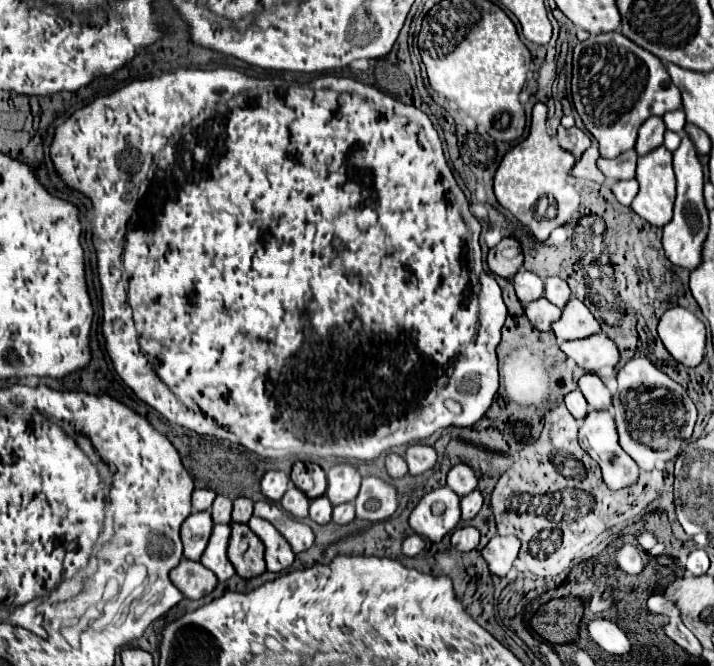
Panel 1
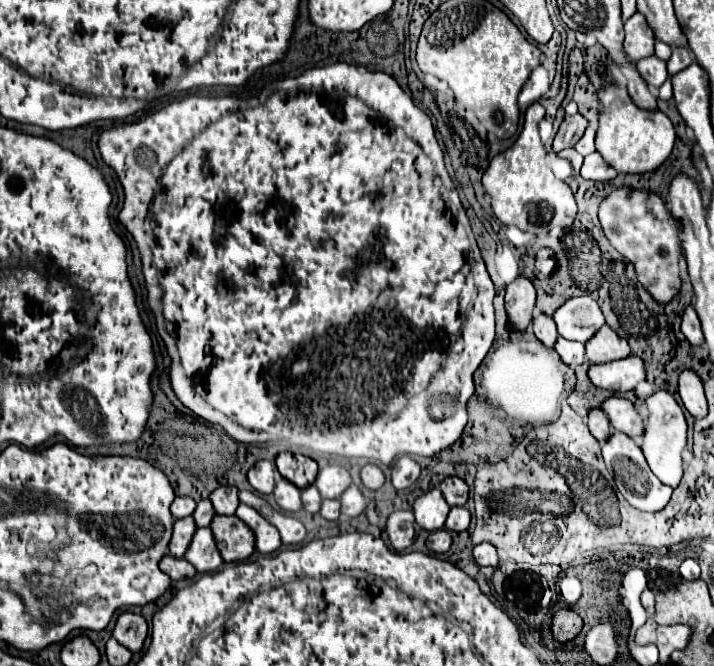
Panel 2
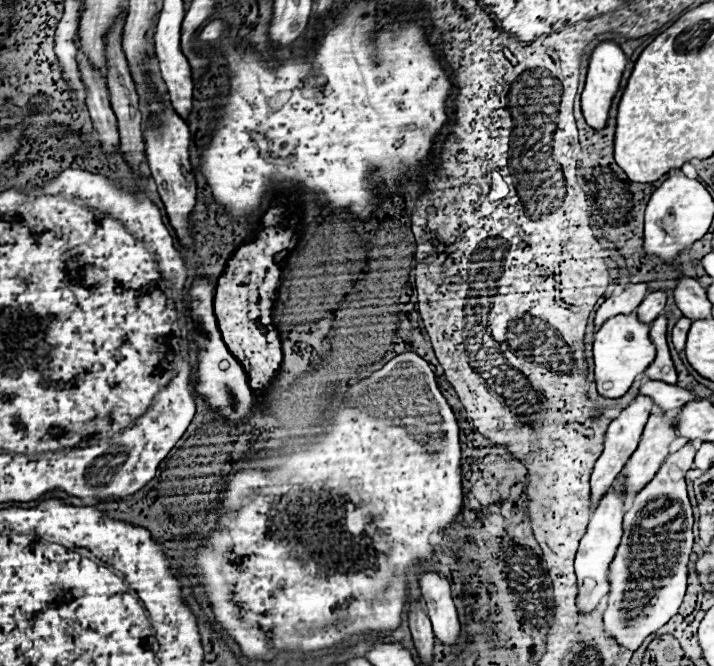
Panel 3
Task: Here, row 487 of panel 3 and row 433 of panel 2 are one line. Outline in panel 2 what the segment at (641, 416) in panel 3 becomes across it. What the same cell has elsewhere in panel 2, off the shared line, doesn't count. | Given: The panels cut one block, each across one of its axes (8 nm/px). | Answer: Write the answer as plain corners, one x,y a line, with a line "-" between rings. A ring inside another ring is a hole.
592,410
588,414
588,428
590,428
590,434
598,440
598,442
606,442
610,438
610,422
606,418
606,414
602,410

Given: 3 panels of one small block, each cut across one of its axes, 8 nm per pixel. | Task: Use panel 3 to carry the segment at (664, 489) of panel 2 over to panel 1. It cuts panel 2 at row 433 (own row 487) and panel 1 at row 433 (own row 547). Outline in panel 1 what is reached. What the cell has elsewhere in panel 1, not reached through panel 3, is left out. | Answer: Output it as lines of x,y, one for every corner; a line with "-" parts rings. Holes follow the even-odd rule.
598,410
588,412
588,416
580,428
580,444
602,468
604,482
610,490
622,490
622,488
628,488
628,486
638,482
638,466
622,450
622,446
618,442
618,430
616,430
616,424
614,424
614,418
610,412
598,412

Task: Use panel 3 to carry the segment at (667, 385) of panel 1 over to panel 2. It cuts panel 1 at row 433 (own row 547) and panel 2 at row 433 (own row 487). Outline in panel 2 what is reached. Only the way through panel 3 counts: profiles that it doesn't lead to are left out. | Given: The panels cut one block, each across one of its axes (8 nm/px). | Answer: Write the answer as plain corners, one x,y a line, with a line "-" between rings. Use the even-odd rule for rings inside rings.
660,390
656,394
652,394
646,400
646,406
650,410
650,420
644,432
644,442
642,442
642,452
646,456
646,460
650,462
650,470
668,486
676,488
684,476
684,468
682,468
682,450
686,448
686,418
682,408
678,406
678,402
674,400
672,394

